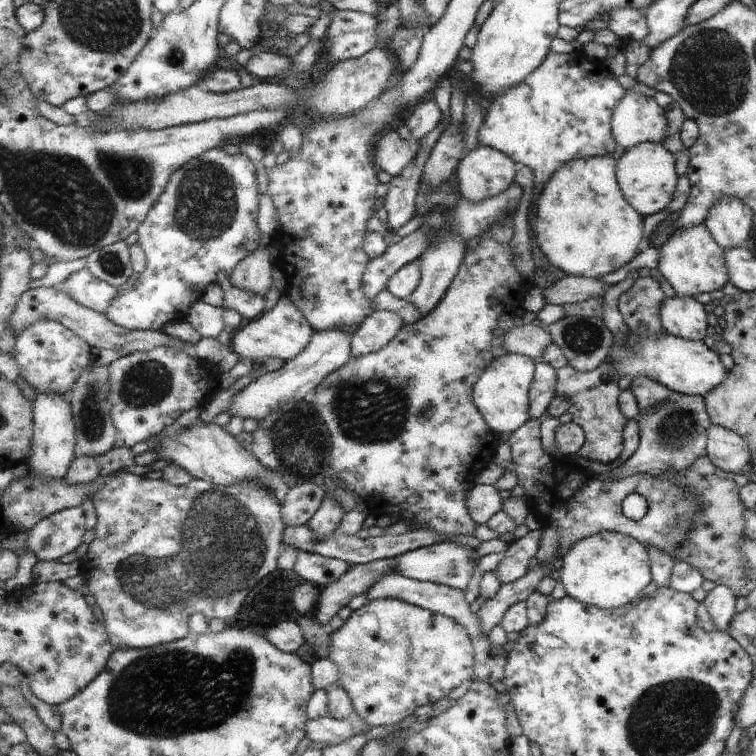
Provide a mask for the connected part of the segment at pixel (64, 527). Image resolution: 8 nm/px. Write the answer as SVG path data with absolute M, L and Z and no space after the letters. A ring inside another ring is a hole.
M81 507L55 512L28 532L27 545L38 560L59 560L75 552L87 532Z

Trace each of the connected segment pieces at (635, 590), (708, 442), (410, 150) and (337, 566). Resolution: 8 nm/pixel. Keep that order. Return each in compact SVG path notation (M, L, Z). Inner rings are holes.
M603 532L577 542L561 559L558 569L569 596L607 610L639 600L643 590L653 582L648 547L619 532Z
M709 424L705 440L707 458L727 474L735 475L743 466L750 464L749 449L746 442L721 426Z
M385 130L377 140L377 162L392 177L399 176L421 152L418 141L401 138L397 130Z
M301 551L294 570L307 583L321 590L337 582L349 569L348 562L323 556L319 553Z

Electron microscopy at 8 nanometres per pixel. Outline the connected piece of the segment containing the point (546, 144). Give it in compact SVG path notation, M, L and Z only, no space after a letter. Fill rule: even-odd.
M550 52L545 58L545 62L535 72L531 72L521 85L513 86L505 94L495 96L488 103L485 122L479 130L480 146L488 146L503 151L510 155L520 166L528 166L534 173L534 191L530 200L528 213L529 227L531 220L537 216L537 202L545 190L545 182L551 180L551 176L561 168L561 166L579 160L579 158L589 158L595 156L611 155L617 150L618 142L615 140L612 131L612 117L614 110L623 97L629 92L641 92L648 97L654 97L657 90L647 83L637 83L630 89L623 89L623 84L610 72L597 72L586 62L580 62L576 55L557 54Z

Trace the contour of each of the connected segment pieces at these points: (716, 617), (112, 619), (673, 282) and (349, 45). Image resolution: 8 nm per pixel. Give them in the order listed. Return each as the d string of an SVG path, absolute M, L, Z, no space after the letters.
M715 585L713 589L706 592L704 599L701 601L711 622L719 632L726 632L729 628L729 620L735 614L735 597L730 588L725 585Z
M119 472L93 496L93 504L96 509L97 526L94 530L94 538L88 545L88 551L79 558L80 573L88 581L88 590L94 596L94 600L103 614L103 621L106 624L111 642L116 649L135 648L147 649L153 646L171 644L189 636L192 630L189 630L189 618L199 612L208 620L224 620L227 624L229 618L233 618L249 592L271 572L278 569L278 560L280 554L285 552L285 542L283 542L283 532L286 530L286 524L282 517L282 504L269 492L265 486L259 482L239 482L239 484L210 483L205 480L193 479L187 486L173 486L165 479L149 480L143 475L131 474L131 472Z
M703 224L691 228L677 228L665 238L658 250L660 258L657 268L676 296L690 297L701 292L707 294L713 290L721 290L729 280L725 251L711 238L710 232Z
M336 10L325 31L327 60L359 58L378 44L379 22L372 14Z

